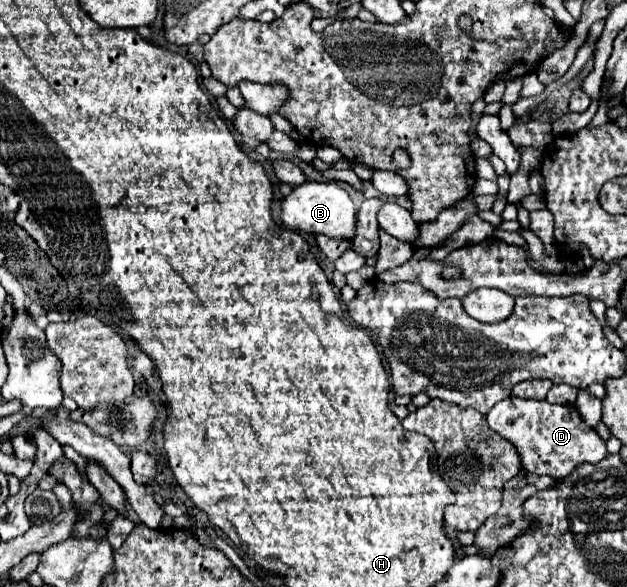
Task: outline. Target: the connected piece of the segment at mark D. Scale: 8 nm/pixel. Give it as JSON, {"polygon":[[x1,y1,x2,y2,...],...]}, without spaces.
{"polygon":[[506,398,498,402,488,412,488,426,498,432,502,438,510,440,516,446,520,464,530,474,546,474,554,480,564,480,584,462,596,464,608,456,604,440,590,428,578,414,576,408,564,404,550,404,546,400,524,400,524,398]]}

